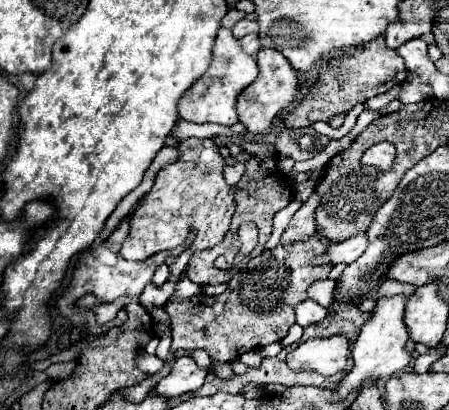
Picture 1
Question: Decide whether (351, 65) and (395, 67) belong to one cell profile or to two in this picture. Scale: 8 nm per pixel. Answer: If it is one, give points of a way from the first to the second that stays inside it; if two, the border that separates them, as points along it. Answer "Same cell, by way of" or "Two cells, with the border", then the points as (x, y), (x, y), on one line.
Same cell, by way of (373, 69)

